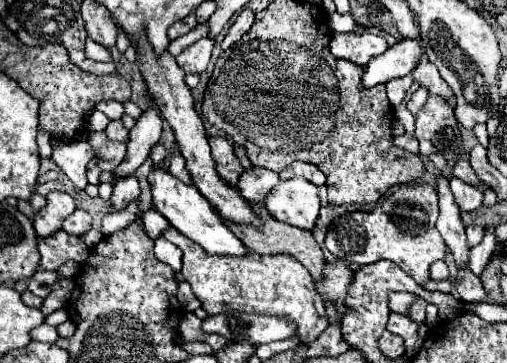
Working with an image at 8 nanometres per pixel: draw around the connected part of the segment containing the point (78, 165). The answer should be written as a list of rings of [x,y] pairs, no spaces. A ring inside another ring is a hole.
[[[73,140],[59,148],[53,148],[51,160],[69,176],[69,180],[79,188],[87,188],[87,162],[93,158],[93,148],[87,140]]]

